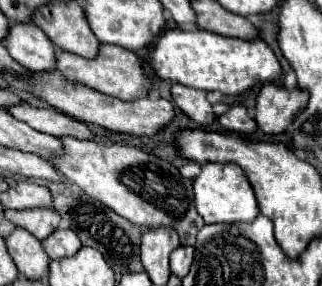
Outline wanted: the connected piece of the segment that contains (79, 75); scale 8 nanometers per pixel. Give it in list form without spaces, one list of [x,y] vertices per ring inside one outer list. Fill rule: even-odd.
[[[101,45],[95,59],[85,59],[85,57],[79,57],[79,55],[73,55],[73,53],[57,51],[55,69],[61,71],[67,79],[85,83],[87,87],[91,87],[95,91],[101,91],[105,95],[119,97],[119,99],[125,99],[125,101],[131,101],[137,95],[145,95],[149,85],[151,85],[149,77],[145,75],[141,59],[133,51],[117,47],[117,45]]]

